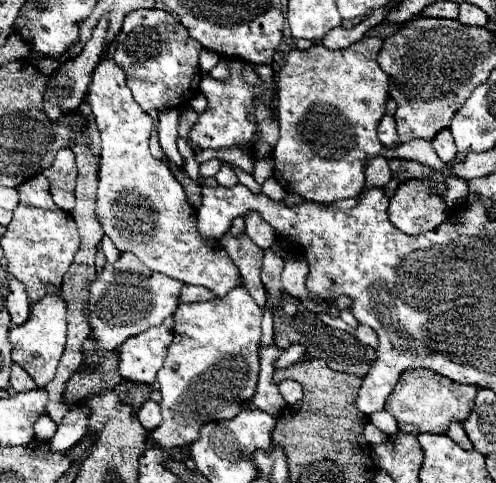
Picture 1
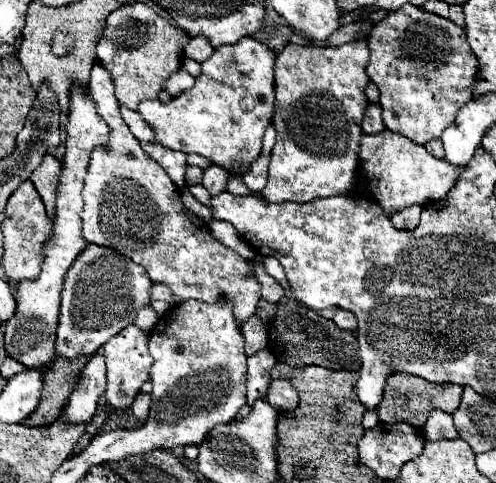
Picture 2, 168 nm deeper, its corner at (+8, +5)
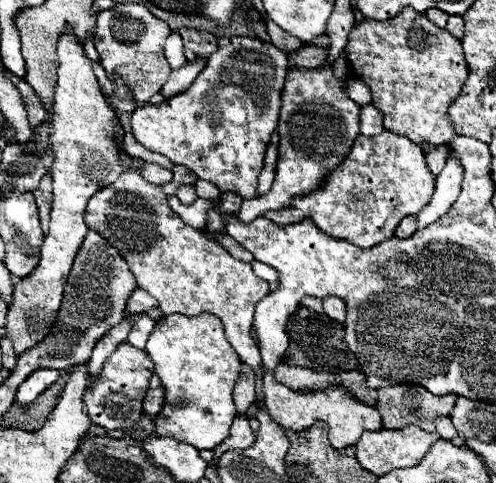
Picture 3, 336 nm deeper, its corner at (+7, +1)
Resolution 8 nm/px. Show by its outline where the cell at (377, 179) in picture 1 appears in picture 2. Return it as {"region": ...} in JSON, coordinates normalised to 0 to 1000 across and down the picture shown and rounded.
{"region":[[[815,10],[802,23],[782,27],[770,43],[754,48],[742,72],[746,122],[738,135],[738,151],[750,172],[766,184],[766,222],[770,251],[778,267],[819,280],[843,300],[859,300],[863,292],[891,280],[891,271],[915,255],[931,217],[952,205],[948,176],[960,164],[964,122],[952,114],[935,60],[915,52],[907,39],[883,35],[835,10]]]}

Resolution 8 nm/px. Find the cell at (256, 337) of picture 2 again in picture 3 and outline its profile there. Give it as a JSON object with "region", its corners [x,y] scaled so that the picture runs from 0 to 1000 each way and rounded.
{"region":[[[490,756],[486,781],[478,785],[470,826],[478,839],[478,855],[498,855],[502,839],[514,830],[514,768],[502,756]]]}

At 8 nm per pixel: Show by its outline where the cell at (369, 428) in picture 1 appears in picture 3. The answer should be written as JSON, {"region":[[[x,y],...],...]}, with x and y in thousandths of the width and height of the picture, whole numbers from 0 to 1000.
{"region":[[[534,768],[530,785],[530,814],[534,814],[534,847],[542,851],[546,867],[558,872],[571,888],[611,892],[627,884],[639,867],[663,880],[663,917],[679,930],[712,921],[728,909],[732,892],[760,892],[768,888],[768,859],[756,843],[744,843],[720,830],[696,801],[659,801],[655,810],[627,810],[627,814],[595,814],[591,805],[554,789],[550,768]]]}

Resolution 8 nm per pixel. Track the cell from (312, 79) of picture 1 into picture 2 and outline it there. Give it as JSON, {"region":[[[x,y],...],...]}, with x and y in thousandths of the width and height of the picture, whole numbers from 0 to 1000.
{"region":[[[718,85],[694,97],[601,97],[581,89],[573,106],[556,118],[552,159],[556,159],[556,300],[548,308],[544,366],[536,387],[524,395],[532,420],[621,420],[641,408],[698,404],[710,391],[714,358],[722,346],[726,280],[730,280],[730,238],[742,222],[734,180],[742,176],[742,155],[734,130],[742,126],[742,89]]]}

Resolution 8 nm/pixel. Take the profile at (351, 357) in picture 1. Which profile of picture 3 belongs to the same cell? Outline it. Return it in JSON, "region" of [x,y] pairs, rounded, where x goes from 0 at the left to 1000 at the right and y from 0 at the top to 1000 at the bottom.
{"region":[[[603,636],[579,665],[579,694],[583,694],[583,723],[575,727],[571,747],[599,760],[619,760],[631,768],[712,768],[720,764],[720,743],[696,710],[696,681],[688,669],[663,660],[659,652],[639,652],[615,636]]]}

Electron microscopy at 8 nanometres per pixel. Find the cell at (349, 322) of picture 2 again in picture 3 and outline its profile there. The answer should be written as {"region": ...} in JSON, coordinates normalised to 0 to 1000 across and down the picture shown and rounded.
{"region":[[[659,615],[659,619],[651,619],[651,640],[655,640],[655,648],[659,648],[667,660],[679,660],[683,669],[696,665],[700,640],[696,640],[696,627],[692,627],[683,615]]]}

